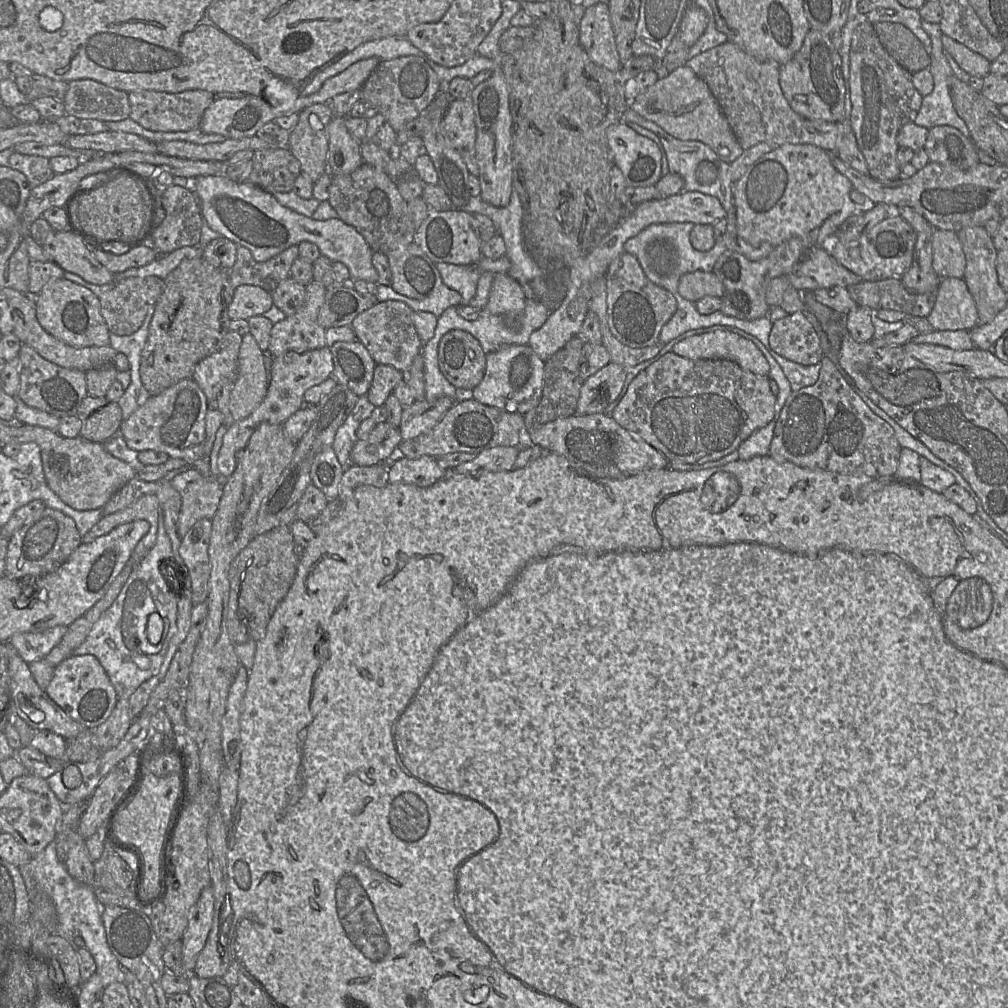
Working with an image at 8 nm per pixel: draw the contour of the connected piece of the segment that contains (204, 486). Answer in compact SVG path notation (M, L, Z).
M194 467L177 474L171 480L172 487L181 496L177 533L183 538L201 519L211 520L223 494L223 478L203 476Z

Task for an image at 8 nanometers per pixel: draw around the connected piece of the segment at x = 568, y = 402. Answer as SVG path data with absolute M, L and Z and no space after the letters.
M573 337L544 362L541 399L535 408L524 414L524 437L546 423L575 414L580 390L585 381L579 373L580 355L584 345L578 337Z

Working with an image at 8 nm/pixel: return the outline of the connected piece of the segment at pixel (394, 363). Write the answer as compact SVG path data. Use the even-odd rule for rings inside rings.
M400 301L377 302L359 314L351 323L351 328L376 364L389 365L406 374L423 347L412 321L412 313L413 310Z

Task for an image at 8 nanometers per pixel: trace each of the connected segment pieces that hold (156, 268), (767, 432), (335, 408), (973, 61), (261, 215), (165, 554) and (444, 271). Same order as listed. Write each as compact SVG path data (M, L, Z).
M186 246L178 248L168 254L159 255L152 262L136 268L130 268L114 274L113 286L129 277L157 276L165 279L182 260L201 257L201 249L198 246Z
M772 420L767 426L758 429L744 440L738 450L733 451L721 459L711 460L698 465L702 465L702 469L705 469L722 466L738 459L750 460L757 456L769 455L775 425L776 420Z
M336 384L332 391L315 405L315 418L310 428L297 442L289 465L260 505L254 527L255 536L282 525L290 525L297 518L300 498L311 483L310 472L314 458L323 449L332 446L338 428L351 413L358 399L359 397L346 386Z
M942 34L942 45L944 50L949 53L957 64L968 74L974 77L984 78L990 73L990 64L982 55L970 50L968 47Z
M223 173L191 179L191 189L198 198L203 220L221 236L250 250L257 262L264 262L302 241L314 243L332 262L341 262L349 270L351 280L378 282L372 264L373 250L364 237L340 218L318 221L282 206L269 192L246 181L236 183Z
M160 513L157 540L154 547L133 568L118 597L94 624L84 642L72 653L72 655L76 656L95 656L106 671L118 698L129 698L143 682L159 672L170 641L178 631L178 593L172 589L173 585L169 584L169 574L174 571L168 566L172 558L171 542L164 528Z
M436 263L443 284L460 293L462 303L467 305L474 298L481 271L477 264L455 265Z

